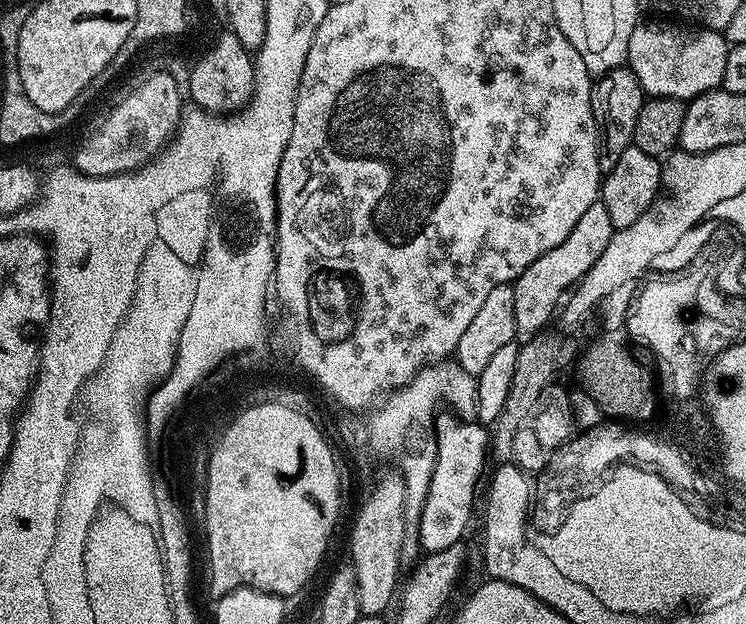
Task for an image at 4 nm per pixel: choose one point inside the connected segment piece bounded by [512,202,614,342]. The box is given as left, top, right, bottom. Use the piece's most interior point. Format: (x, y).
(536, 292)

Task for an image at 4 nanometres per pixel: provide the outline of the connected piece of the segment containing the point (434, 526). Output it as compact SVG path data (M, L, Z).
M444 410L439 413L435 417L434 420L434 431L436 433L436 461L434 462L434 470L432 471L432 477L430 478L430 488L428 493L426 494L426 498L424 499L424 505L422 506L422 510L420 511L420 519L418 521L418 527L420 527L420 536L418 535L418 544L421 549L425 553L433 553L442 550L446 550L448 546L454 545L454 543L458 543L465 539L464 531L468 528L468 522L472 518L472 503L476 500L476 483L480 480L480 471L484 468L484 452L486 456L486 440L484 440L480 436L472 436L472 428L471 423L465 422L461 417L453 414L451 411Z

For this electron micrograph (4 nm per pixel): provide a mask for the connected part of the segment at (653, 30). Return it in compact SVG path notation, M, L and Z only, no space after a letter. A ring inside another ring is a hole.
M652 18L649 24L637 23L634 34L630 34L626 64L649 97L665 96L687 102L723 85L729 47L729 41L719 31Z

